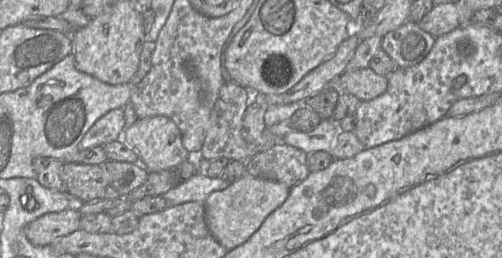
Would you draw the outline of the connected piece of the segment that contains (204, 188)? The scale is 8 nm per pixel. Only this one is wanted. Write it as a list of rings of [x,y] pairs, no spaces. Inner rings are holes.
[[[198,171],[187,181],[162,196],[167,200],[169,206],[191,201],[204,203],[212,192],[223,190],[230,184],[231,182],[225,181],[220,177],[210,178],[204,171]]]

